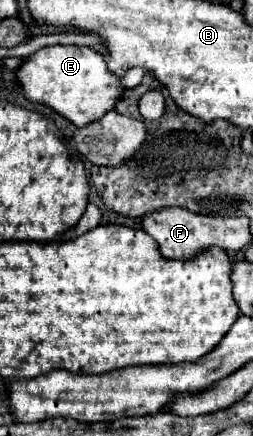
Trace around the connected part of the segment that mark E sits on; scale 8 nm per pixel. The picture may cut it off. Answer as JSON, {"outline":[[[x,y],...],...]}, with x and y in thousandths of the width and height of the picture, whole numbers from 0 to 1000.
{"outline":[[[194,106],[123,124],[67,165],[67,183],[99,220],[130,239],[178,239],[225,261],[281,275],[304,294],[391,275],[455,248],[486,225],[494,202],[462,170],[423,161],[407,124],[344,106]]]}

